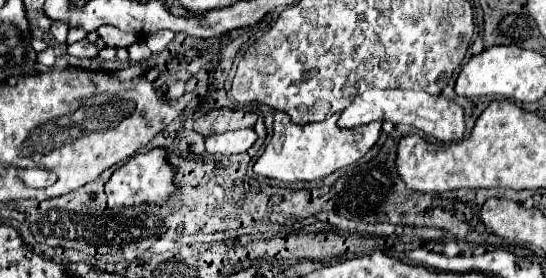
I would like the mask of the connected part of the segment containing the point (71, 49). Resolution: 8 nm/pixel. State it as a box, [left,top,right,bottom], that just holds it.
[67,38,99,58]

